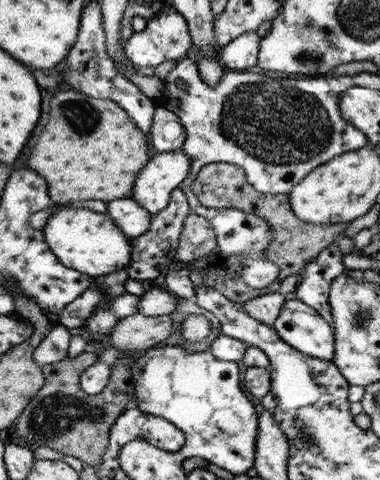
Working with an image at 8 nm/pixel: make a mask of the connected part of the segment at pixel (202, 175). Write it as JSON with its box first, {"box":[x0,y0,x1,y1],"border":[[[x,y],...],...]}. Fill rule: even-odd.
{"box":[192,163,349,287],"border":[[[212,163],[203,166],[192,183],[192,190],[204,206],[216,209],[238,209],[248,214],[255,214],[256,216],[263,218],[270,225],[273,237],[271,238],[269,247],[265,250],[265,259],[273,262],[276,266],[279,266],[280,269],[277,281],[274,283],[274,287],[280,285],[287,276],[292,274],[301,276],[304,272],[305,264],[308,261],[313,261],[315,256],[322,249],[325,249],[329,244],[335,242],[337,236],[339,234],[343,234],[349,227],[349,223],[313,225],[297,219],[297,216],[293,214],[287,195],[264,194],[263,192],[256,190],[247,181],[242,169],[236,165],[228,163]]]}

